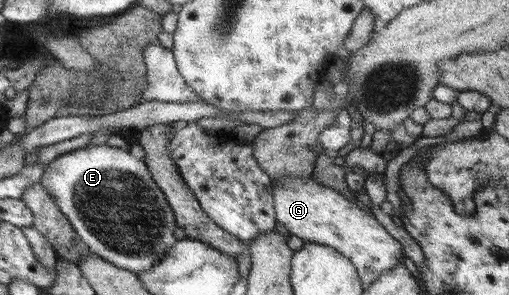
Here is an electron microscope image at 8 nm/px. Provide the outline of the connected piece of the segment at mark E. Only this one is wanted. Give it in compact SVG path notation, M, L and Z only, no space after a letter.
M105 144L58 155L57 159L47 164L39 181L89 250L119 269L137 275L145 274L153 266L157 266L169 252L169 248L178 241L173 235L178 228L175 215L165 194L153 179L147 164L133 157L127 150Z

